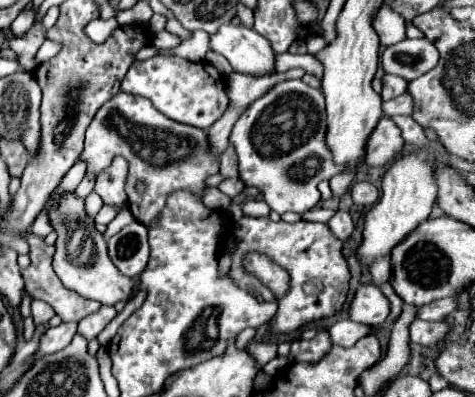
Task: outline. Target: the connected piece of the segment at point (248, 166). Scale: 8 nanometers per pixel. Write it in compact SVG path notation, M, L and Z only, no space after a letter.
M291 79L285 83L277 83L277 87L269 89L261 99L253 101L237 119L237 123L231 129L231 143L235 147L235 153L239 157L239 177L245 183L245 187L259 187L265 203L277 211L295 211L303 213L313 209L321 195L319 195L319 181L331 179L333 175L343 173L347 167L337 167L333 163L333 155L325 143L325 99L321 89L313 89L305 85L301 79Z

